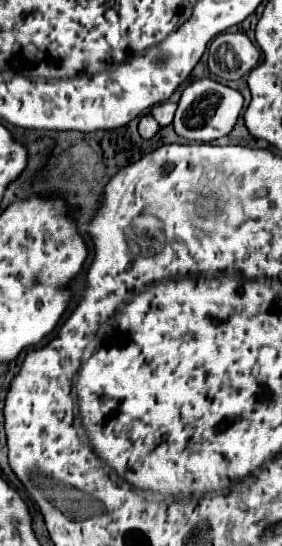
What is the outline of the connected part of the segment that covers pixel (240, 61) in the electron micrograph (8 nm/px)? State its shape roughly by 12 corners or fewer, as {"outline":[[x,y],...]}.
{"outline":[[241,32],[209,44],[209,70],[239,80],[259,62],[259,50]]}

